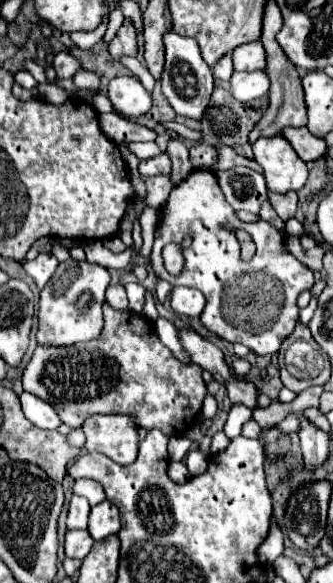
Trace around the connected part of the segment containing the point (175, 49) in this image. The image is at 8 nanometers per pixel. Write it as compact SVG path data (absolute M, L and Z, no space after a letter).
M167 31L163 35L163 45L165 45L165 71L161 75L163 95L167 97L177 115L201 119L213 91L213 73L209 65L203 61L197 41L191 37L183 37L175 31Z

